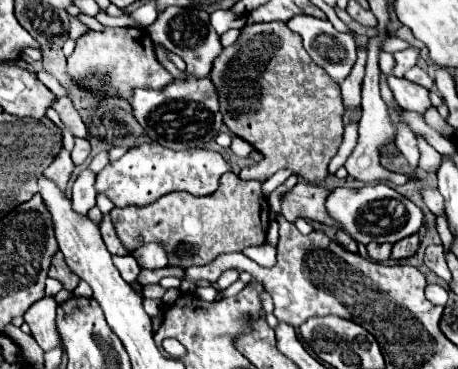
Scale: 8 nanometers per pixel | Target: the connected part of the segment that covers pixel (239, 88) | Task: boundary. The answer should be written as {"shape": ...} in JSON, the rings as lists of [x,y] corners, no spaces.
{"shape":[[[285,22],[243,26],[239,40],[215,58],[211,80],[219,94],[225,126],[265,156],[263,162],[241,170],[242,180],[263,182],[277,170],[291,170],[319,186],[329,176],[327,166],[343,138],[341,92],[309,58],[303,40]]]}

